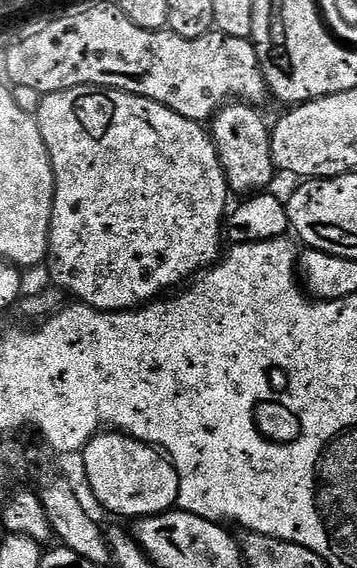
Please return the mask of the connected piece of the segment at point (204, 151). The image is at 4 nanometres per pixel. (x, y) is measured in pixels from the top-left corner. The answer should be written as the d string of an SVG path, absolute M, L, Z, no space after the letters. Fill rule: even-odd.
M84 86L73 90L48 92L37 113L41 138L48 148L51 165L55 171L55 201L51 215L50 253L51 276L60 284L64 293L72 292L76 301L87 304L99 312L130 312L144 304L160 299L164 294L186 285L200 272L220 259L225 248L225 217L229 212L227 176L219 161L215 142L210 131L202 123L185 118L164 104L153 102L144 96L134 96L116 88Z

